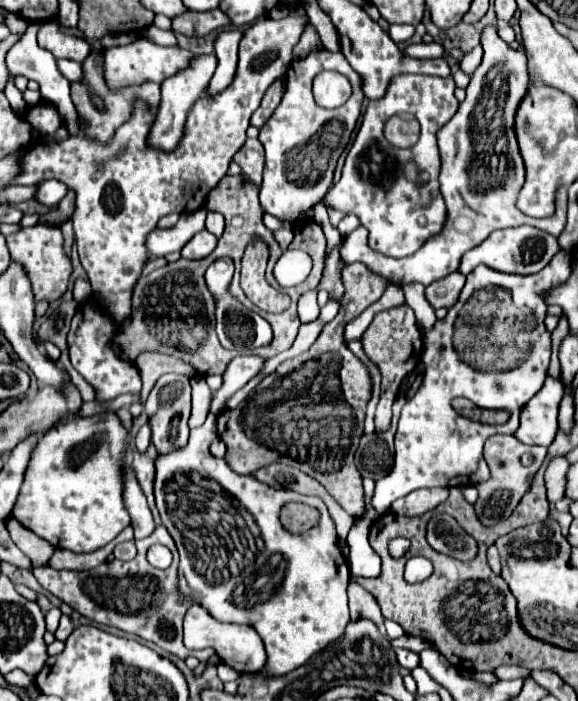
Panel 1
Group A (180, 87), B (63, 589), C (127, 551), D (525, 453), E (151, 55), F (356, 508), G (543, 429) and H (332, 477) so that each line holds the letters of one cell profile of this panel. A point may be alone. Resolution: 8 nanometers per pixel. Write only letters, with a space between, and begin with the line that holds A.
A
B
C
D
E
F H
G

